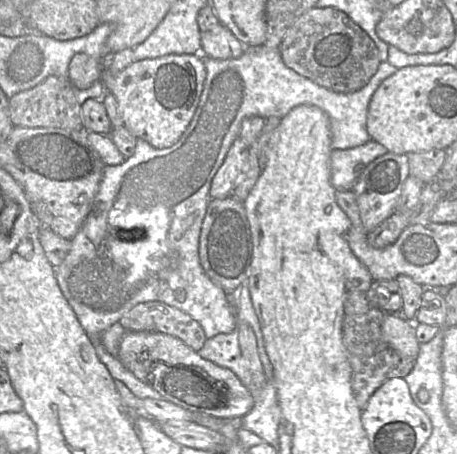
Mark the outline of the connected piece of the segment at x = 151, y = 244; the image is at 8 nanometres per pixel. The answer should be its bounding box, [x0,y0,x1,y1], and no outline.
[55,45,398,399]

